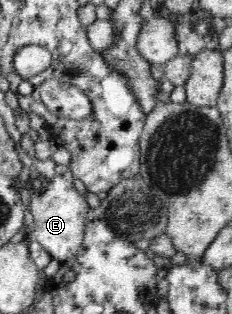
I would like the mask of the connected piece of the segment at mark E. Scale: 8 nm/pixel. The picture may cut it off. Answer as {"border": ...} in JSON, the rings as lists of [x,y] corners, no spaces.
{"border":[[[68,174],[55,175],[46,182],[40,193],[29,193],[27,212],[29,222],[33,224],[30,231],[33,239],[37,240],[50,253],[52,259],[64,262],[77,255],[84,239],[86,226],[85,215],[90,207],[83,194],[81,194],[72,182]]]}

